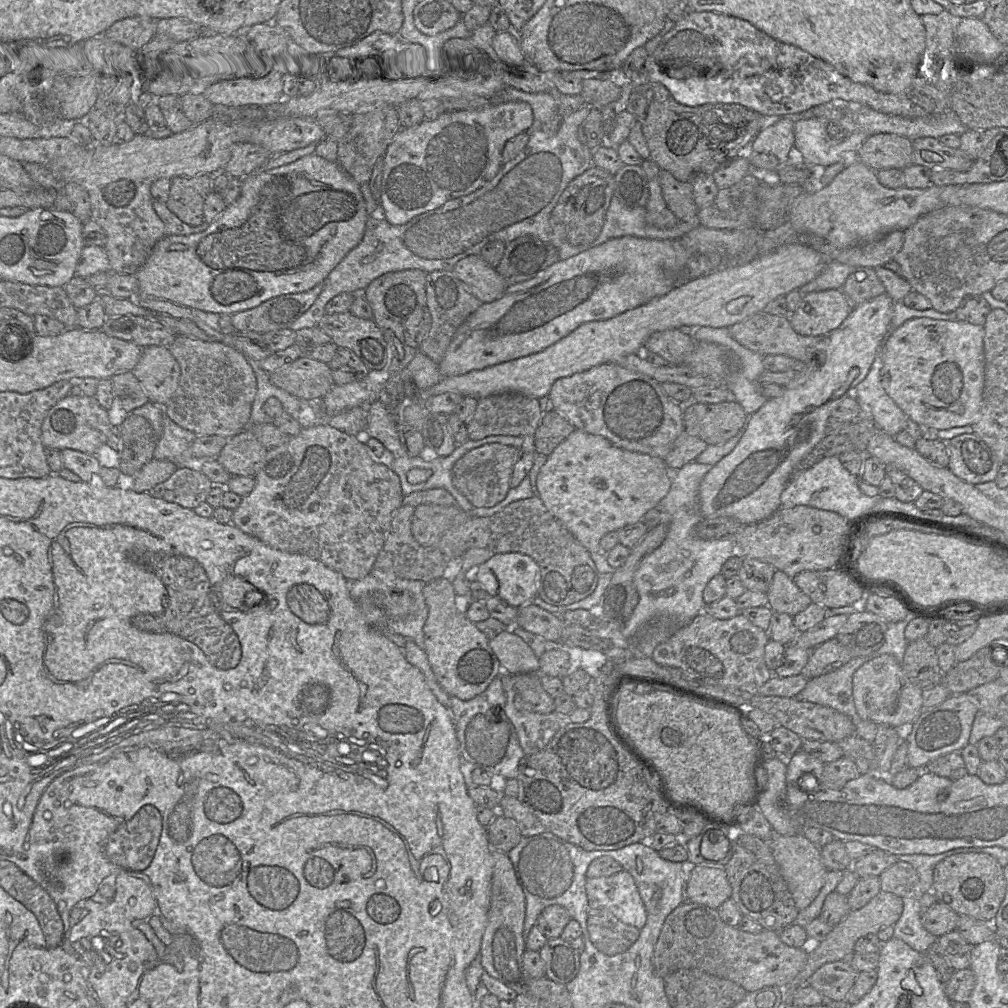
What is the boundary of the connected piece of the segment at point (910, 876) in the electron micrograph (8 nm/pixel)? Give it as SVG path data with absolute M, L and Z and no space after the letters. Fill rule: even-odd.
M899 860L886 868L880 875L880 888L900 897L905 896L918 883L916 869L908 862Z

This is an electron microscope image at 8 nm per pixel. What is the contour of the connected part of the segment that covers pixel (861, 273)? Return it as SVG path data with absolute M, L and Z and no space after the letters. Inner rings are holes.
M855 267L841 288L851 307L869 301L885 293L885 287L875 269Z

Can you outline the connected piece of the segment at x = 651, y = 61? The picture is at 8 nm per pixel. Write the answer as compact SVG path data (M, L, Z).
M691 11L675 22L655 51L648 54L645 66L649 81L665 86L682 105L739 104L767 121L798 114L832 100L856 102L905 118L928 115L904 94L885 94L853 82L824 60L773 39L750 22L712 11Z

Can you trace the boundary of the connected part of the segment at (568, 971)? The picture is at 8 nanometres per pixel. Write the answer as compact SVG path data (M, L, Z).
M560 937L547 939L538 952L544 963L545 977L549 980L565 985L577 975L580 955Z

